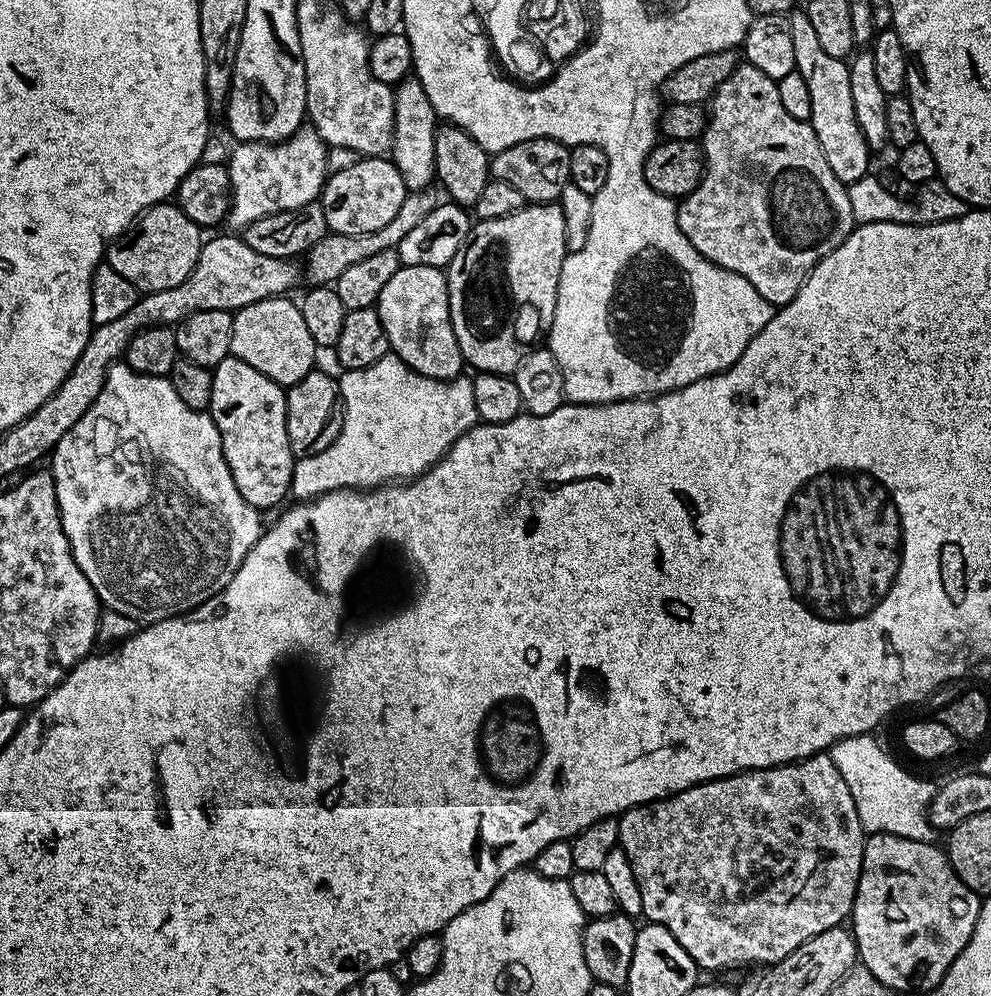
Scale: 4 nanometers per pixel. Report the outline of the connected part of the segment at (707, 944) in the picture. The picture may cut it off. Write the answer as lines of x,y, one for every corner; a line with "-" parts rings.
827,751
819,752
816,756
808,756
805,760
797,760
795,764
780,764
776,768
750,768
747,772
735,772
733,776
723,776
717,780
708,780
705,784
696,784
693,788
687,788
673,796
667,796
665,800
655,800
653,804
639,804
636,808
630,808
619,817
619,822
620,842
618,846
626,854
626,858
630,858
630,866
634,870
634,878
638,878
638,890
642,890
643,919
654,924
666,926
666,930
670,930
670,934
674,934
674,938
678,938
678,946
682,946
682,950
686,950
686,954
690,954
690,958
694,958
697,969
704,971
705,968
708,972
720,972
723,968
744,968
747,964
774,965
782,958
786,958
786,954
798,950
798,946
802,946
802,942
814,938
814,934
822,934
831,928
841,927
851,917
854,898
858,890
858,878
862,870
866,833
862,822
858,818
858,810
854,806
854,798
850,798
850,789
847,788
842,774
838,774
838,766
834,766
831,755

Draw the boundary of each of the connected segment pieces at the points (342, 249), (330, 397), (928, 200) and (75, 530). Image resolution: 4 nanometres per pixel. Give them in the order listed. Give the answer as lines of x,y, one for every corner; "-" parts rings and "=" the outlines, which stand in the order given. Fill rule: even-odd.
439,186
417,188
409,191
398,214
394,214
394,218
390,218
390,222
386,222
386,226
382,226
382,230
370,230
370,234
329,232
303,257
303,279
305,281
308,279
307,283
312,286
335,285
336,280
342,278
342,273
349,266
354,266
356,263
362,262
363,259
370,258
373,254
380,254
382,250
396,249
402,242
402,238
406,238
406,234
410,234
410,230
414,230
414,226
418,226
418,222
422,222
422,218
426,218
426,214
430,214
430,210
438,210
438,206
447,203
449,203
448,191
444,188
=
320,371
308,372
306,378
291,385
286,392
286,434
296,458
322,454
342,430
344,405
340,398
340,381
335,375
=
872,174
863,176
858,178
858,182
847,185
850,210
854,214
857,225
890,222
891,224
926,226
962,218
970,211
970,206
966,202
962,202
962,198
958,198
958,194
946,190
946,186
938,178
919,185
913,191
916,193
907,200
904,196
895,196
882,181
875,180
874,176
=
123,362
112,364
102,386
102,394
98,394
94,406
90,406
90,410
86,410
86,414
82,414
82,418
78,418
78,422
74,422
66,434
62,434
50,453
51,460
50,471
54,478
62,530
70,542
74,562
78,562
82,574
90,578
90,586
94,586
105,609
118,610
118,614
126,614
126,618
134,618
141,625
157,624
159,620
181,616
199,604
205,604
212,596
220,595
260,537
261,509
250,506
250,502
238,494
238,486
234,486
230,466
226,466
226,458
222,454
222,438
218,434
218,426
207,411
190,410
190,406
178,398
171,379
138,374

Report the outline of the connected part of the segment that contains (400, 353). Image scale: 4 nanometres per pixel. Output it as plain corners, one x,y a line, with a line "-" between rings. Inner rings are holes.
401,266
386,282
374,305
386,330
388,347
414,372
435,380
453,380
465,367
450,318
448,277
434,266

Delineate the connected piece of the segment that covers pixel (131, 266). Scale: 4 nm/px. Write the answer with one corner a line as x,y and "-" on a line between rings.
165,202
149,208
127,232
122,233
107,245
106,262
114,271
122,274
122,278
126,278
126,282
130,282
130,286
134,286
137,293
161,292
186,282
186,278
198,263
201,243
200,225
190,222
190,218
186,218
186,214
182,214
182,210
175,203

